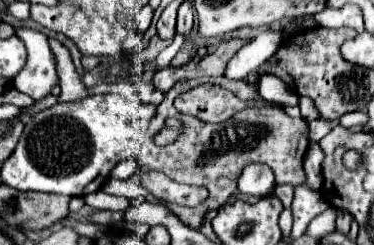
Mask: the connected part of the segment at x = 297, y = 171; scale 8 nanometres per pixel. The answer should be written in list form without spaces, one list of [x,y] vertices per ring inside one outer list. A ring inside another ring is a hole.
[[[177,83],[171,91],[165,93],[165,99],[157,105],[157,111],[149,123],[149,131],[147,131],[147,139],[141,145],[135,161],[137,161],[137,171],[135,177],[127,179],[127,181],[119,181],[119,179],[109,179],[101,189],[109,195],[121,195],[127,199],[137,199],[143,197],[149,203],[157,203],[157,199],[153,195],[149,195],[141,185],[139,185],[139,175],[147,173],[147,171],[163,171],[169,179],[177,181],[177,183],[189,183],[189,185],[203,185],[209,191],[209,197],[197,205],[197,207],[173,207],[169,205],[169,211],[175,213],[185,225],[197,229],[203,223],[203,217],[209,209],[219,209],[229,197],[231,193],[235,193],[237,189],[237,177],[243,171],[243,167],[247,167],[249,163],[265,163],[273,169],[275,173],[275,181],[277,185],[283,183],[291,183],[291,185],[303,185],[305,183],[305,171],[303,171],[303,157],[307,153],[309,147],[309,129],[307,123],[299,117],[293,119],[289,115],[285,115],[285,111],[281,107],[249,107],[239,111],[237,115],[233,115],[229,121],[225,123],[203,123],[197,117],[191,115],[181,115],[179,111],[175,111],[173,101],[177,95],[187,91],[187,83]],[[167,117],[177,117],[185,123],[185,131],[183,135],[169,147],[157,147],[153,143],[153,135],[157,131],[161,131],[163,121]]]

